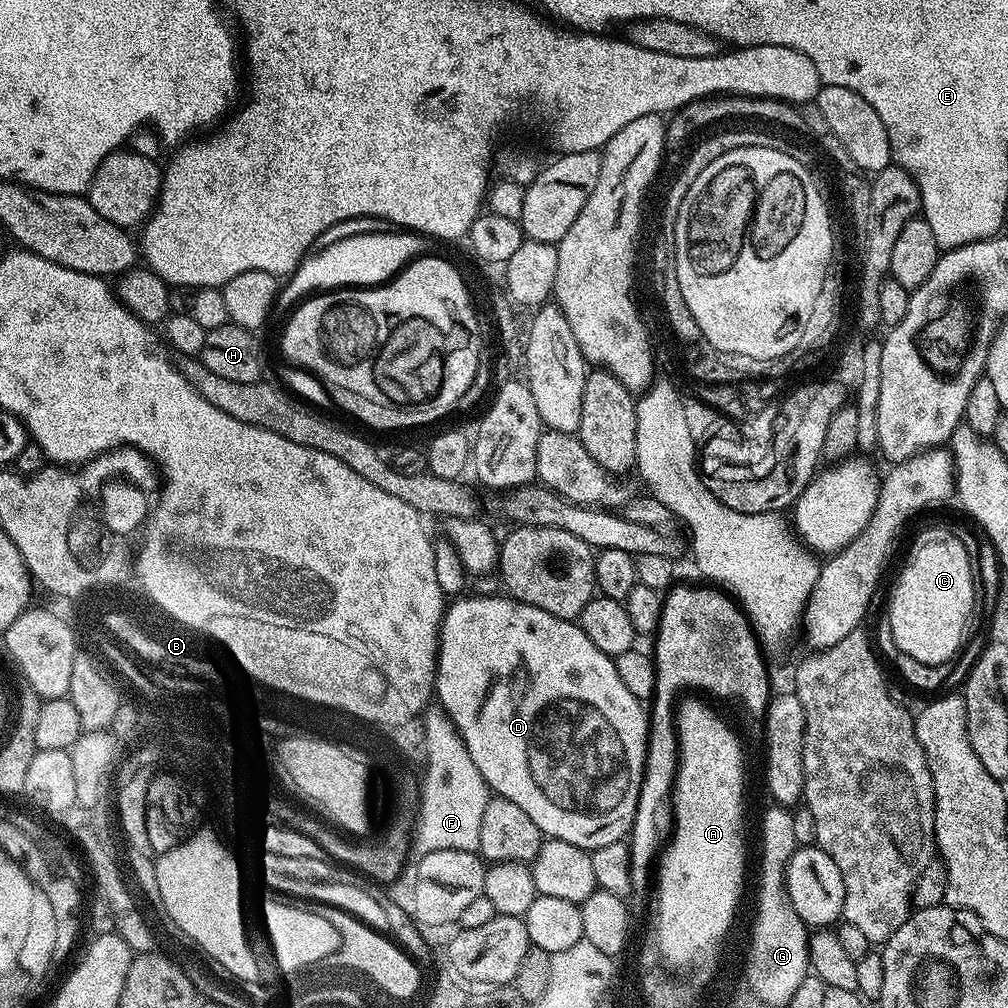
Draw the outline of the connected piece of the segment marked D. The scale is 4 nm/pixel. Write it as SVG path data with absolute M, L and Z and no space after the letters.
M464 594L447 605L444 609L444 621L440 624L440 653L436 656L436 694L439 705L446 707L449 715L456 723L456 728L467 742L468 749L487 782L489 789L497 796L505 796L510 802L522 806L526 814L534 821L534 826L548 838L570 842L570 846L587 848L607 846L609 842L625 839L632 831L635 822L635 810L638 806L640 783L644 777L644 759L648 753L648 733L650 716L645 705L630 694L622 686L622 678L616 677L616 661L607 656L580 629L579 623L562 618L554 618L554 614L546 614L546 610L538 610L538 606L524 604L513 600L507 594L494 596L478 596Z

